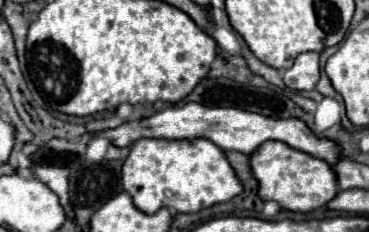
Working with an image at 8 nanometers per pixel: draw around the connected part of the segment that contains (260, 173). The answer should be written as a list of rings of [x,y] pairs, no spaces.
[[[265,142],[255,154],[251,154],[251,168],[259,180],[259,196],[269,202],[279,202],[281,208],[291,212],[311,212],[325,206],[339,192],[335,170],[315,156],[287,146],[285,142]]]

